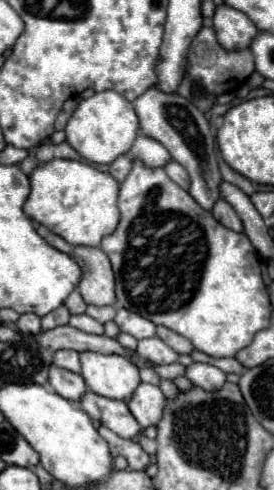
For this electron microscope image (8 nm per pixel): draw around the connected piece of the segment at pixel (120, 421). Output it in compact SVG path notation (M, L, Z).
M87 391L79 403L91 419L101 421L101 425L109 427L123 439L133 439L137 433L141 433L141 425L137 425L137 419L133 417L133 413L129 413L127 403L123 401L107 399Z

